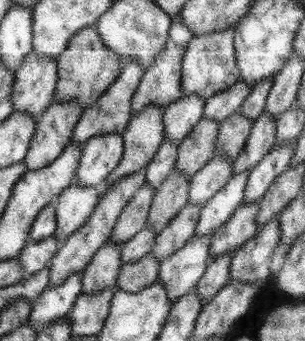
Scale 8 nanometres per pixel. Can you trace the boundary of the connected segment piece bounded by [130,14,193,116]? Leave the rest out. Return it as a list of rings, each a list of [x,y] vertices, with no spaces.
[[[178,14],[174,16],[162,52],[154,57],[154,63],[146,69],[138,88],[136,88],[136,92],[134,92],[134,96],[132,96],[130,116],[140,113],[142,109],[150,105],[158,105],[158,107],[166,108],[166,105],[183,97],[181,79],[182,59],[192,37],[192,31],[190,31],[190,27],[187,27],[186,23],[184,23],[182,15]]]

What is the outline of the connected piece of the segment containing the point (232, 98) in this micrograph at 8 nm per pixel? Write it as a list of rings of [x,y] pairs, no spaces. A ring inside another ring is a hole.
[[[239,79],[230,88],[218,91],[205,100],[202,117],[223,121],[226,117],[240,110],[246,97],[252,92],[252,83]]]

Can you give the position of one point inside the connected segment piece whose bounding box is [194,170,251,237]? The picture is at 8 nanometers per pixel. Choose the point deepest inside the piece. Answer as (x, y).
(215, 212)

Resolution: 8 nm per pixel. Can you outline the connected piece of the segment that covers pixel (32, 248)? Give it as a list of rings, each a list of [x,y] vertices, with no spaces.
[[[53,236],[39,242],[28,242],[22,252],[17,255],[24,267],[24,273],[30,276],[48,265],[62,246],[59,246],[59,242],[62,241],[53,238]]]

